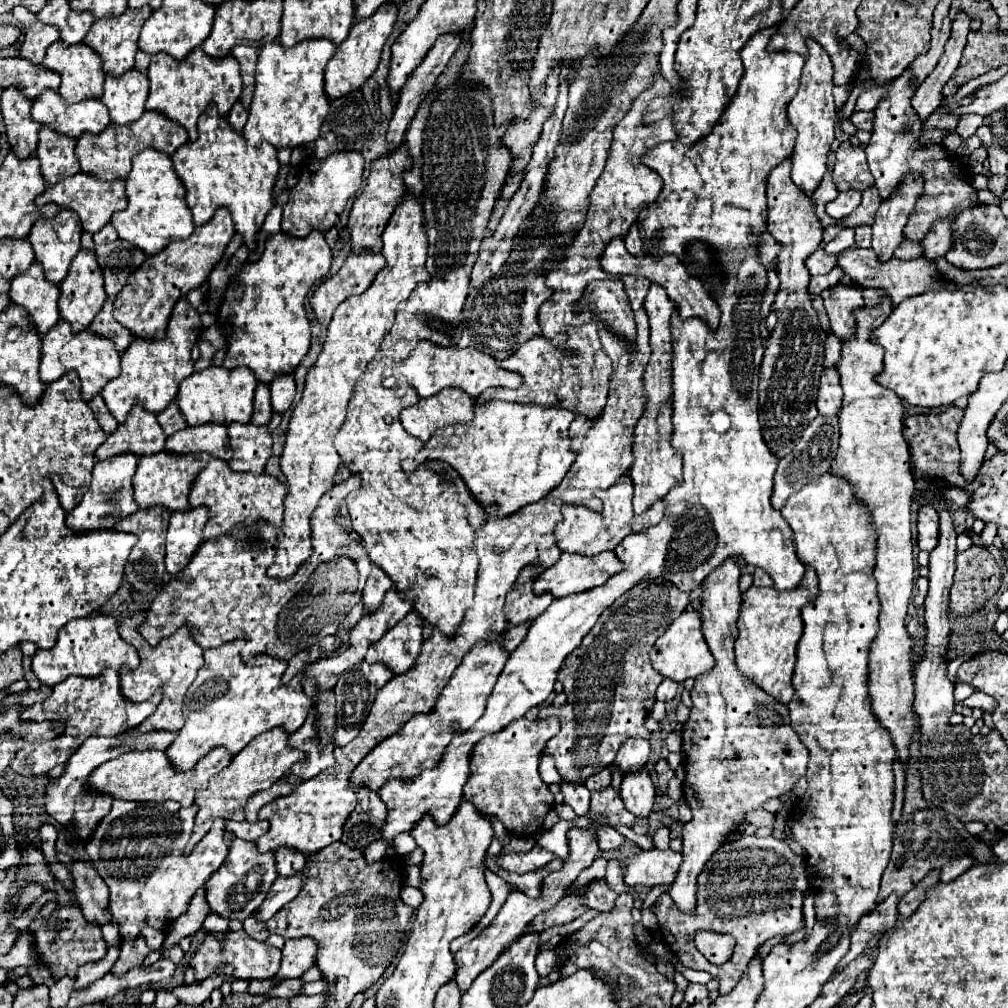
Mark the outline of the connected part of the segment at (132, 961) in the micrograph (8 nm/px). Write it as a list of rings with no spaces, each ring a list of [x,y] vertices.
[[[138,937],[138,939],[132,939],[132,941],[128,941],[128,943],[122,943],[122,947],[120,947],[120,957],[118,957],[118,961],[114,963],[114,967],[112,967],[110,973],[116,975],[116,977],[126,975],[132,967],[142,965],[142,961],[144,961],[144,957],[146,957],[148,953],[150,953],[150,949],[148,949],[144,937]]]

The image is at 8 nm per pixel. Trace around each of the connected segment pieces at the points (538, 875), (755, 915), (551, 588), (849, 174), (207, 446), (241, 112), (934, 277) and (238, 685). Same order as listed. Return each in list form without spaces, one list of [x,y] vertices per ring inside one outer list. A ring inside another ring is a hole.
[[[498,855],[486,859],[486,867],[488,867],[490,871],[494,871],[498,877],[502,877],[506,883],[510,883],[514,889],[526,893],[528,897],[540,897],[540,893],[542,893],[542,885],[544,885],[544,877],[546,877],[548,873],[555,871],[555,867],[558,867],[558,865],[563,865],[560,859],[554,859],[552,863],[544,865],[544,867],[538,869],[538,871],[518,875],[518,873],[508,873],[508,871],[504,871],[502,867],[498,867],[496,861],[498,861]]]
[[[750,835],[740,837],[736,843],[724,843],[714,853],[714,881],[712,873],[702,873],[702,881],[698,881],[696,915],[684,915],[676,909],[670,897],[660,897],[656,903],[656,917],[660,929],[666,931],[662,933],[664,941],[678,957],[678,961],[686,969],[708,971],[718,981],[718,991],[728,993],[732,987],[736,987],[740,975],[748,967],[748,961],[766,939],[776,935],[790,935],[802,929],[802,901],[806,887],[806,863],[802,857],[794,857],[794,851],[786,841],[778,841],[776,837],[760,839]],[[696,929],[730,933],[738,941],[738,953],[732,953],[724,965],[708,963],[692,943]]]
[[[606,551],[606,553],[600,553],[600,555],[592,555],[592,557],[562,553],[560,559],[552,567],[544,569],[534,579],[532,591],[534,591],[534,595],[550,593],[552,597],[560,599],[560,597],[566,597],[566,595],[572,595],[572,593],[582,593],[582,591],[588,591],[588,589],[594,589],[594,587],[606,583],[618,569],[620,569],[620,561],[616,561],[612,551]]]
[[[850,141],[840,143],[840,147],[836,149],[832,179],[838,191],[848,191],[848,189],[864,191],[874,185],[862,145],[852,145]]]
[[[186,427],[184,431],[176,431],[166,439],[166,451],[178,455],[204,451],[222,461],[232,459],[226,427]]]
[[[236,103],[236,105],[232,107],[230,115],[228,115],[228,123],[230,123],[230,127],[234,127],[234,131],[242,131],[246,119],[248,119],[248,111],[246,111],[240,103]]]
[[[846,249],[842,251],[838,265],[844,269],[846,275],[850,275],[850,279],[854,279],[858,285],[862,287],[878,287],[888,291],[888,295],[892,297],[894,307],[900,305],[904,299],[914,297],[914,295],[922,295],[928,291],[938,291],[938,289],[958,289],[954,283],[948,283],[936,269],[936,265],[924,257],[914,259],[914,261],[900,261],[900,259],[888,259],[888,261],[880,261],[876,257],[876,253],[872,249]]]
[[[226,643],[224,647],[204,651],[204,665],[198,669],[198,675],[184,697],[182,715],[186,725],[166,749],[174,771],[190,771],[214,747],[224,747],[230,755],[236,755],[258,733],[274,727],[294,733],[306,721],[312,699],[308,699],[300,687],[300,677],[296,675],[288,685],[280,685],[286,663],[280,663],[270,655],[260,655],[254,665],[244,667],[240,659],[242,645],[244,643]]]

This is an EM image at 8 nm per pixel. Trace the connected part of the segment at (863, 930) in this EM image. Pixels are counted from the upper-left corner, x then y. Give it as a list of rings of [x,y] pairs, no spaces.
[[[890,895],[888,899],[884,899],[872,913],[866,913],[856,929],[852,931],[852,943],[850,943],[850,951],[844,955],[844,959],[838,963],[836,967],[836,973],[842,971],[850,961],[854,961],[864,949],[866,949],[866,943],[870,941],[870,937],[874,937],[876,933],[884,933],[892,927],[892,923],[896,921],[898,917],[898,897],[896,895]]]

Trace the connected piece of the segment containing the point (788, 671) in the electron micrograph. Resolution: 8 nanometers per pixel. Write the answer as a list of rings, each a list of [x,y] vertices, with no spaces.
[[[806,565],[806,575],[800,587],[790,591],[778,591],[774,587],[750,587],[742,595],[742,609],[738,617],[736,639],[736,665],[752,681],[760,683],[768,695],[790,703],[792,699],[792,673],[796,663],[796,645],[802,637],[800,609],[818,595],[816,571]]]

